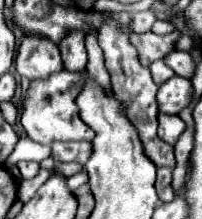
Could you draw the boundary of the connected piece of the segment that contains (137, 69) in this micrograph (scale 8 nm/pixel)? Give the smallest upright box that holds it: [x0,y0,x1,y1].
[99,26,175,168]

